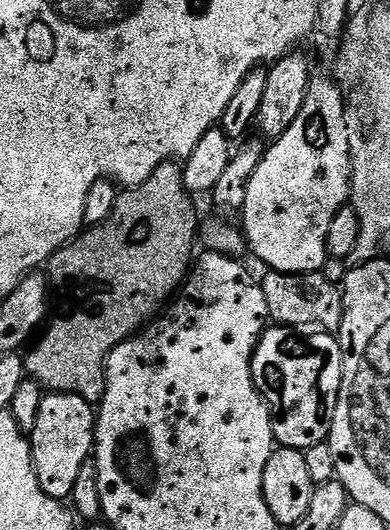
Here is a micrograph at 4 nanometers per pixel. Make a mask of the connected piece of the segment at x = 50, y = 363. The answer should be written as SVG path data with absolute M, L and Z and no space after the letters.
M177 161L164 163L163 165L159 165L159 169L155 169L155 173L151 173L151 177L147 177L147 181L143 181L143 185L122 190L120 194L118 194L117 200L115 201L115 209L111 213L111 217L107 217L107 221L103 221L99 225L82 230L81 234L78 235L72 243L65 244L60 251L56 251L55 254L49 258L47 264L48 282L51 284L52 290L54 287L54 289L65 298L65 303L69 307L62 309L61 316L59 316L53 324L51 324L52 322L48 324L48 327L50 326L49 332L46 333L45 339L38 338L36 340L36 343L38 342L37 348L35 348L30 355L26 354L24 356L25 374L28 378L35 380L46 392L56 393L62 391L68 395L83 397L88 403L94 405L100 404L101 398L105 395L105 363L109 359L109 354L113 352L119 344L126 343L127 340L138 334L138 332L150 321L158 318L162 308L178 294L179 288L184 284L191 270L191 264L195 259L195 254L193 255L193 246L197 243L197 211L193 208L193 203L195 203L194 196L189 194L188 189L185 187L185 182L183 181L182 164Z

